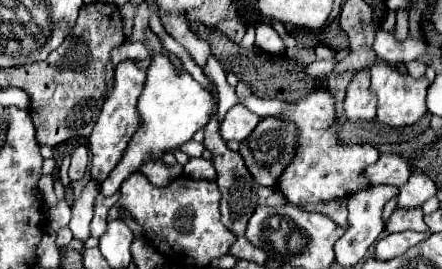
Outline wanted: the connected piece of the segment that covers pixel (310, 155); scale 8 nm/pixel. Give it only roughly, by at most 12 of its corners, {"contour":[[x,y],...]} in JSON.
{"contour":[[315,89],[279,117],[301,133],[277,189],[325,203],[367,187],[373,145],[343,145],[335,99]]}

